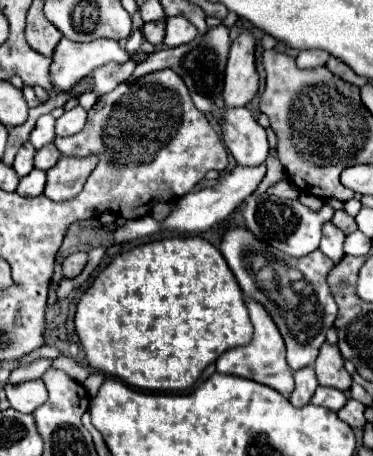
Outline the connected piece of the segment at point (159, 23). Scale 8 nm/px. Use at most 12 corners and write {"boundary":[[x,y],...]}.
{"boundary":[[166,20],[146,22],[144,36],[150,44],[162,44]]}

